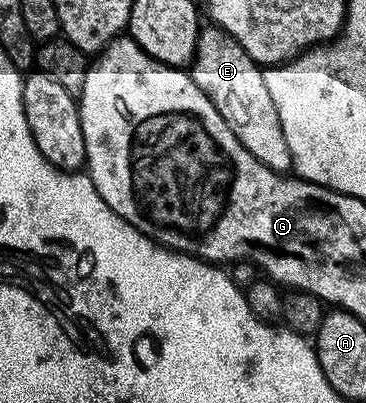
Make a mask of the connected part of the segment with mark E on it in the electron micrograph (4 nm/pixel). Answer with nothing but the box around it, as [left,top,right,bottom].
[190,26,292,174]

